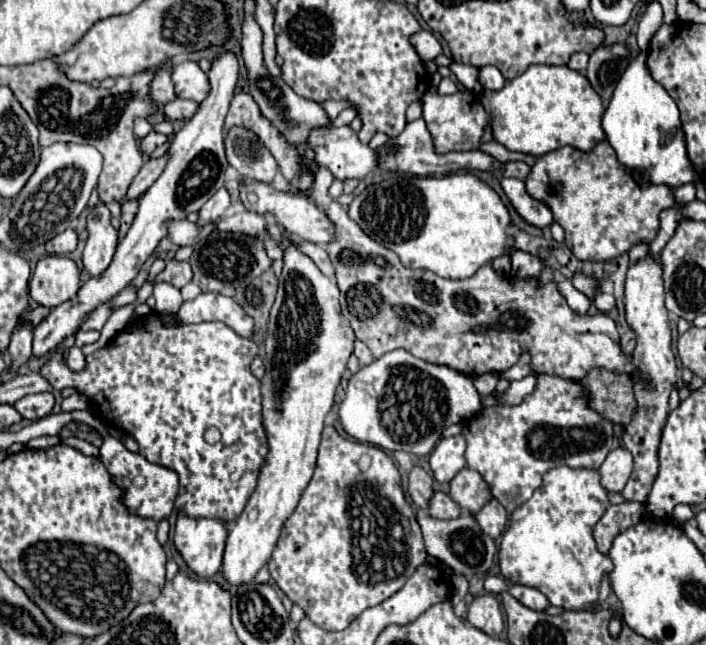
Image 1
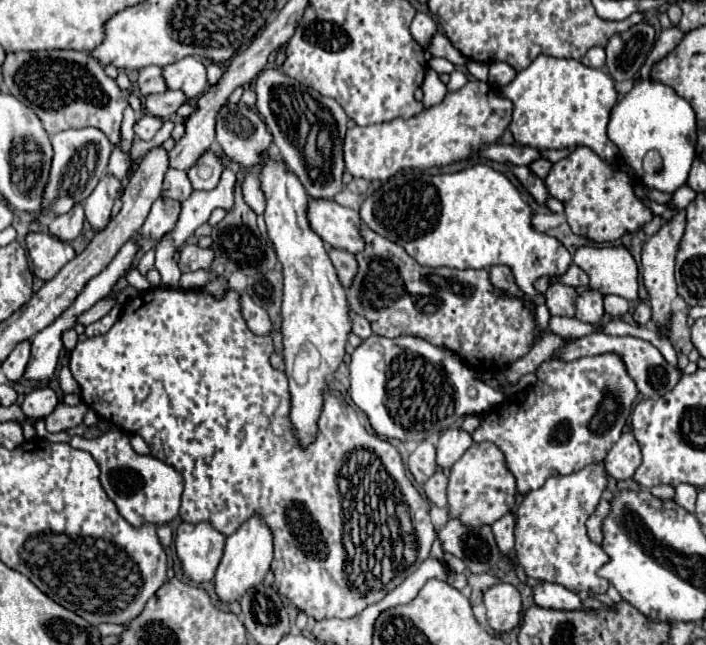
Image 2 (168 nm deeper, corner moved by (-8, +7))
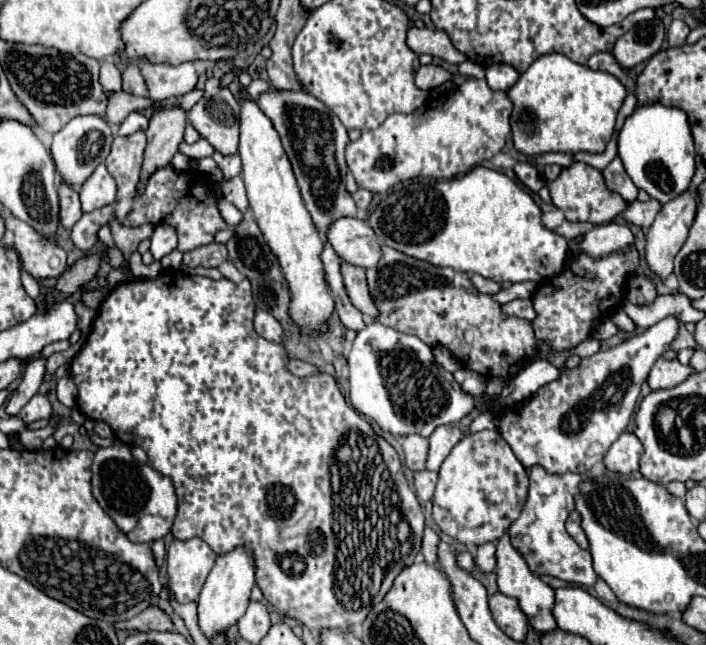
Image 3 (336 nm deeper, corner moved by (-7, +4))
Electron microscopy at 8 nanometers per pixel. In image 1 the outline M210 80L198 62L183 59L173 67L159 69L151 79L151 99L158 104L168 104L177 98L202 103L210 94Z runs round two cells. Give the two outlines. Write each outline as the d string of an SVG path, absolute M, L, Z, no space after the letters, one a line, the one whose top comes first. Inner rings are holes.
M183 59L180 64L174 63L170 71L178 98L202 103L210 94L210 80L198 62Z
M170 68L159 69L154 73L151 79L150 89L151 99L155 100L158 104L168 104L178 98L175 92L174 82L171 78Z

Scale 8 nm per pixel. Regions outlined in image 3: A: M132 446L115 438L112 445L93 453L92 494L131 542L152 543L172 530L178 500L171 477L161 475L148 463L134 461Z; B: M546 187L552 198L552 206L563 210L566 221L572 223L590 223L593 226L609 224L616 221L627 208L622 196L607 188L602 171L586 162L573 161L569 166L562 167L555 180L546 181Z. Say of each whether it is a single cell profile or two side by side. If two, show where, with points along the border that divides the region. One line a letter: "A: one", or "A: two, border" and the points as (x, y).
A: one
B: one

